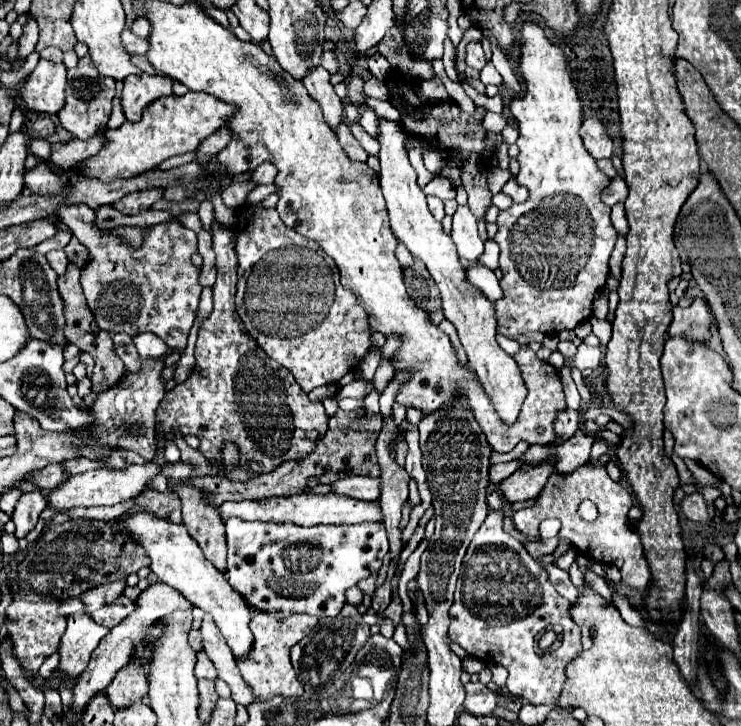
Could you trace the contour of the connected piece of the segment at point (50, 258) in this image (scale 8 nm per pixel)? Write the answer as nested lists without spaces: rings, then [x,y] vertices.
[[[53,250],[53,252],[47,252],[47,262],[51,264],[51,268],[57,272],[57,274],[64,274],[70,260],[67,258],[64,250]]]

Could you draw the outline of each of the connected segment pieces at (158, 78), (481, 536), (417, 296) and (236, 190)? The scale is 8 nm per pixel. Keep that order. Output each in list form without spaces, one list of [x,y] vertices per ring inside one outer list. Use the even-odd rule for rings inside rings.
[[[141,72],[141,74],[127,76],[125,88],[123,88],[123,98],[121,98],[125,118],[131,122],[139,120],[143,108],[149,102],[153,102],[165,94],[171,94],[171,86],[173,86],[173,80],[167,76],[161,76],[161,74]]]
[[[489,510],[467,548],[455,588],[455,602],[449,612],[449,634],[473,658],[501,664],[509,672],[507,690],[511,694],[523,696],[531,704],[555,704],[565,686],[565,666],[583,650],[581,630],[571,622],[571,602],[553,588],[541,562],[531,558],[527,548],[503,530],[503,520],[503,512]],[[553,624],[563,626],[563,644],[557,652],[539,656],[535,652],[535,638]]]
[[[415,258],[413,266],[405,270],[405,286],[409,296],[413,298],[415,306],[427,310],[429,314],[433,314],[435,310],[441,310],[441,298],[439,298],[439,290],[431,278],[431,274],[425,270],[425,264]]]
[[[253,180],[231,182],[231,184],[221,192],[225,206],[229,206],[229,208],[237,208],[237,206],[241,206],[241,204],[245,202],[247,194],[249,194],[255,186],[257,186],[257,182],[253,182]]]

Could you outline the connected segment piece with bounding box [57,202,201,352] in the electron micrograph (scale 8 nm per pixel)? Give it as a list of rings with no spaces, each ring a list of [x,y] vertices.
[[[59,202],[57,216],[89,248],[89,264],[81,272],[81,284],[97,324],[109,334],[127,332],[133,336],[153,332],[169,348],[181,352],[187,344],[201,296],[197,282],[199,268],[191,262],[191,254],[197,250],[197,234],[177,220],[169,220],[151,226],[141,248],[133,250],[117,236],[101,236],[93,226],[95,212],[87,204]]]

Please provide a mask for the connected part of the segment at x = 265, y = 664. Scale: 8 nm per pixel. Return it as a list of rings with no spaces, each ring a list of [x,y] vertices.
[[[257,614],[251,620],[249,626],[255,636],[255,642],[249,656],[237,658],[237,666],[243,680],[251,686],[253,694],[257,694],[255,702],[265,702],[275,696],[301,696],[303,694],[303,686],[295,676],[295,670],[289,660],[289,652],[303,636],[311,632],[311,628],[317,622],[319,622],[319,616],[309,616],[309,614],[291,614],[283,620],[275,620],[271,618],[271,614]]]

